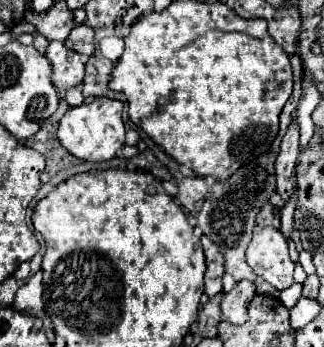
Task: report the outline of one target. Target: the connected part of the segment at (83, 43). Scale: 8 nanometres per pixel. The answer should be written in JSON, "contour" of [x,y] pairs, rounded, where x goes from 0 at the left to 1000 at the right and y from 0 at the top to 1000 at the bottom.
{"contour":[[[238,72],[194,130],[219,147],[238,147],[238,153],[275,164],[293,147],[293,112],[287,107],[293,107],[293,89],[275,84],[275,72]]]}

